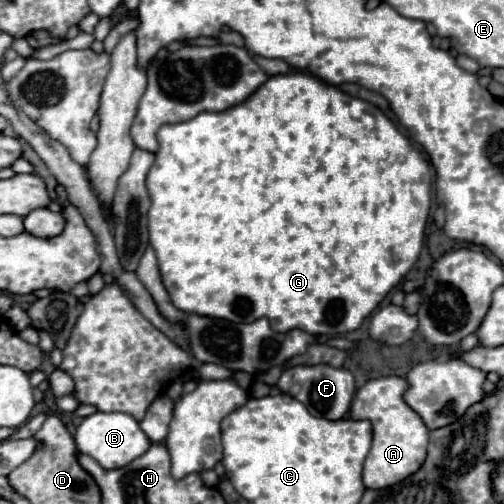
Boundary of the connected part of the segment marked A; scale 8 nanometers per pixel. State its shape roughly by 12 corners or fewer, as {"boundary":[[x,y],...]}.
{"boundary":[[400,376],[366,382],[350,418],[370,420],[364,486],[418,472],[428,428]]}

